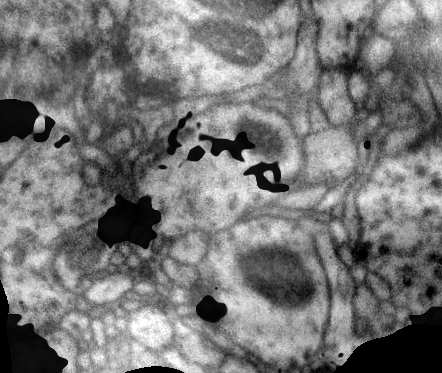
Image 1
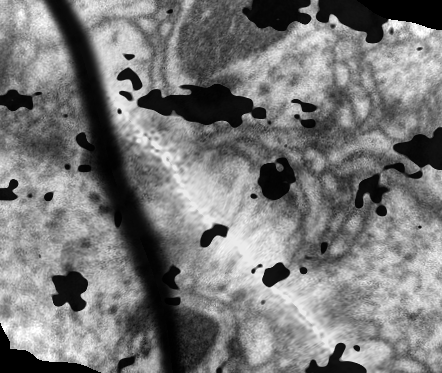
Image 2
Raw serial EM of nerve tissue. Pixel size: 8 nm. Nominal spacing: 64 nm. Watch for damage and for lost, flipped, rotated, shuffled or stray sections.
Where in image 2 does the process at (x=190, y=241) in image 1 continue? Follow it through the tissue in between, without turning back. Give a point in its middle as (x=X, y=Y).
(x=256, y=342)

